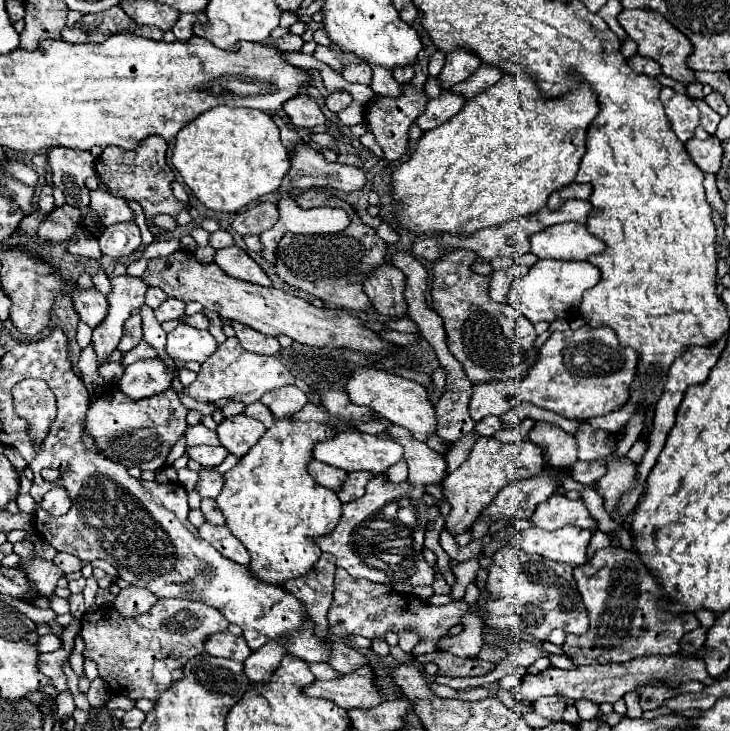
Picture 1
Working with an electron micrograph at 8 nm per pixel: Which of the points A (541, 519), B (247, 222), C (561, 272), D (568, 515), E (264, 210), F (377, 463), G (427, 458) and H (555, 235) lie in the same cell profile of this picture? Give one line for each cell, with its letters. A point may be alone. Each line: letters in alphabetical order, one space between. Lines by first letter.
A D
B E
C
F
G
H

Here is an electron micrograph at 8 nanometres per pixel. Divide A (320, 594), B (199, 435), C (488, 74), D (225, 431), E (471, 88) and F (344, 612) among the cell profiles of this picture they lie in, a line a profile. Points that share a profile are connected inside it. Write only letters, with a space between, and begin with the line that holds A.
A
B
C E
D
F

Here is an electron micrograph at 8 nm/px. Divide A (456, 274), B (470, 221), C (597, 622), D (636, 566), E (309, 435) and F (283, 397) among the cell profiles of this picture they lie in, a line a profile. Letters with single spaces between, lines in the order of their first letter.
A
B
C D
E
F

